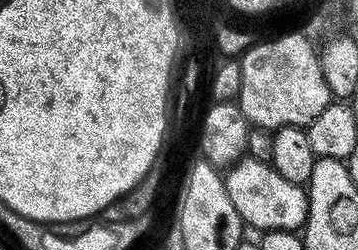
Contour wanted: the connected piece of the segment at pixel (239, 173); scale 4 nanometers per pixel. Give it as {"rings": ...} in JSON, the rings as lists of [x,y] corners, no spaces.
{"rings":[[[243,156],[223,174],[227,196],[231,196],[231,204],[235,204],[235,212],[239,212],[242,223],[256,232],[267,230],[300,231],[309,218],[309,196],[305,186],[291,184],[291,180],[283,180],[279,172],[275,172],[272,164],[260,162],[254,158]]]}

